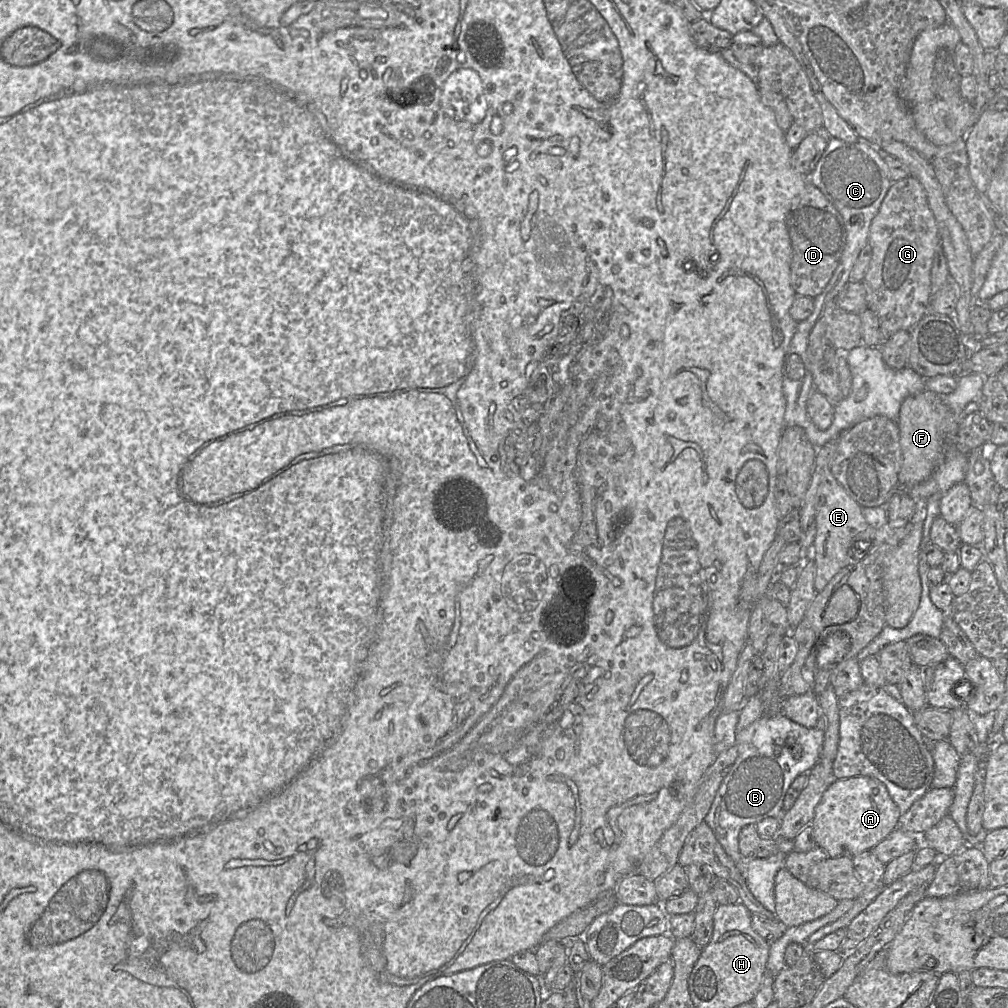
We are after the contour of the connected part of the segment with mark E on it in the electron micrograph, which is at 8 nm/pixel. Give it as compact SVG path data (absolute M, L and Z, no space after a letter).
M828 471L818 488L816 505L816 535L810 557L816 567L815 589L823 590L830 580L843 568L849 565L847 549L850 541L869 527L862 514L862 506L854 501L845 489Z

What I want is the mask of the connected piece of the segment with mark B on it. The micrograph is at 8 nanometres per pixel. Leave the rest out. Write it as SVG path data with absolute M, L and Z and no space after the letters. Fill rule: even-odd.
M760 692L745 700L739 710L739 721L736 727L737 759L720 784L711 808L704 818L704 822L713 830L717 840L727 855L733 860L737 868L746 879L746 858L739 850L740 830L748 824L756 824L766 817L782 819L784 797L795 778L807 774L820 759L824 731L817 728L804 727L779 713L763 715L763 705Z

